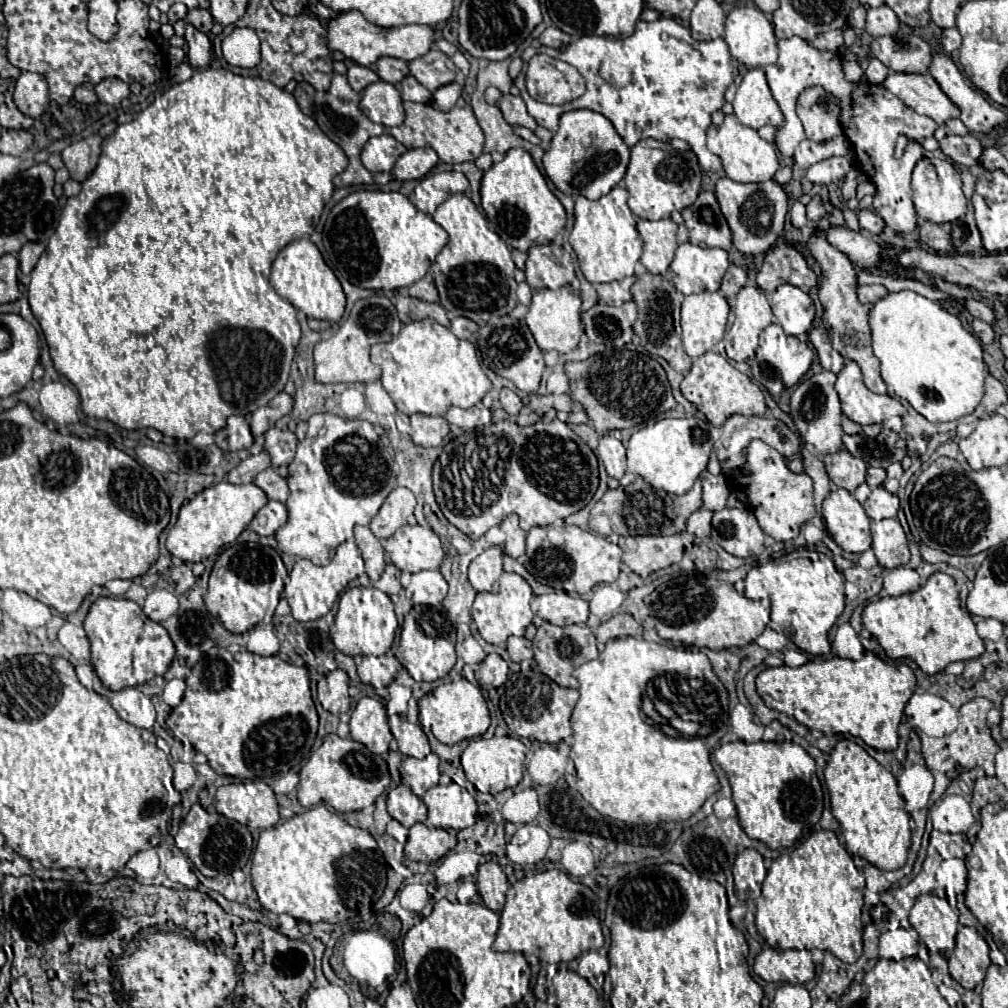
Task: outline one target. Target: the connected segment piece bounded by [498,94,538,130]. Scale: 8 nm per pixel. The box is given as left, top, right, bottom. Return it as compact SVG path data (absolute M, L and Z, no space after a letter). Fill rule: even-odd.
M506 94L506 96L500 98L498 106L500 106L500 110L502 110L502 114L504 114L508 124L512 124L512 126L524 126L528 130L536 130L538 128L536 120L526 112L526 104L524 104L524 100L520 96Z

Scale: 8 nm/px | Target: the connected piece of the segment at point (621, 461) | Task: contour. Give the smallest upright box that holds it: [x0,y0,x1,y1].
[598,434,626,480]

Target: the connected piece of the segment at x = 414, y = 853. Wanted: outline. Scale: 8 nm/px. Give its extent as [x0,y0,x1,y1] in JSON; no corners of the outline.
[406,824,456,862]

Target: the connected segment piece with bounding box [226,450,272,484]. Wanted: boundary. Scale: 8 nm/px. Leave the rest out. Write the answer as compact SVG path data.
M262 450L260 454L254 454L254 456L248 456L246 460L242 460L226 478L228 482L232 484L244 484L244 482L252 482L262 470L270 468L272 466L272 460L270 460L270 454L266 450Z

